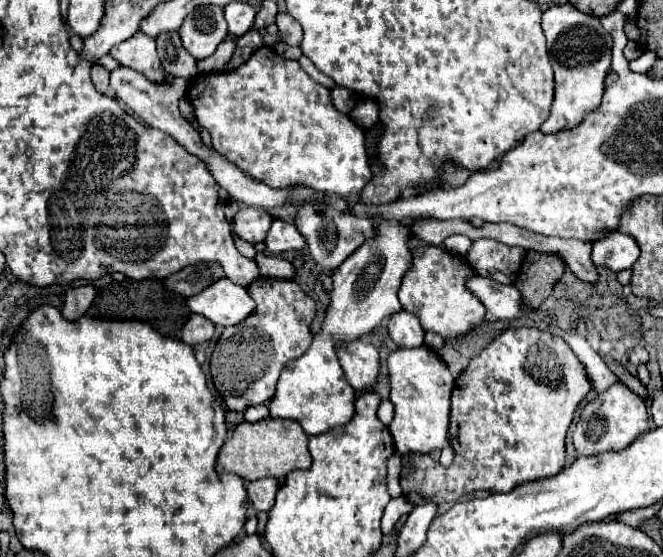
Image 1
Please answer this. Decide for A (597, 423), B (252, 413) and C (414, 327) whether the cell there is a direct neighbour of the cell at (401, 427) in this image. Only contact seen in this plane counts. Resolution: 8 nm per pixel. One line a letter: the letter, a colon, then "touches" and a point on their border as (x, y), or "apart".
A: apart
B: apart
C: touches (410, 348)

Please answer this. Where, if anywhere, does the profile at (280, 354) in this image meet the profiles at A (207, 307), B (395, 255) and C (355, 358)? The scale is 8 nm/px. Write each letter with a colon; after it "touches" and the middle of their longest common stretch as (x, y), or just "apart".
A: touches (249, 314)
B: touches (284, 367)
C: apart

